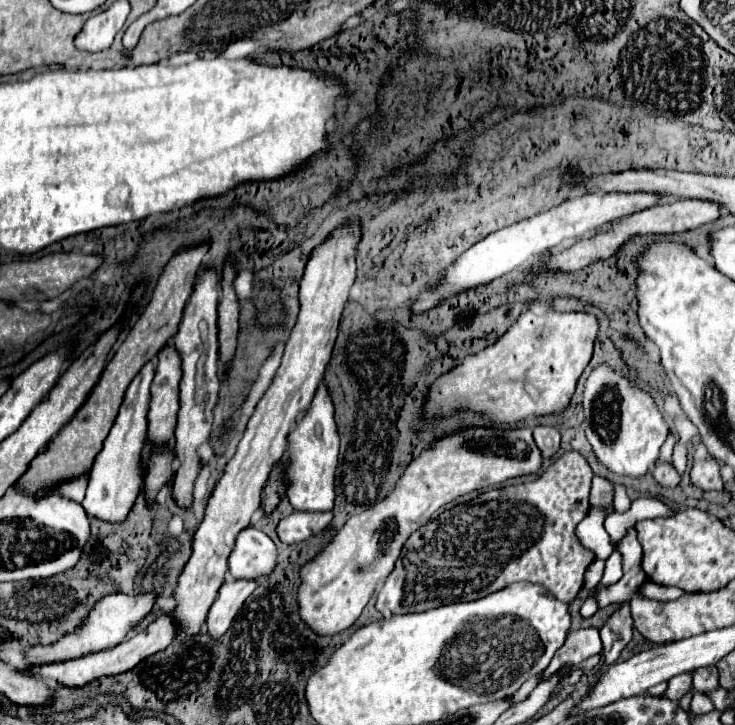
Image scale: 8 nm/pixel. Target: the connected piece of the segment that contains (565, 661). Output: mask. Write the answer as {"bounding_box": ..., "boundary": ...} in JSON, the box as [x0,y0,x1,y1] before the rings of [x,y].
{"bounding_box":[542,628,602,680],"boundary":[[[596,628],[572,632],[566,638],[566,644],[562,644],[562,648],[558,648],[558,652],[554,654],[552,664],[548,664],[548,668],[542,672],[542,680],[554,676],[564,666],[574,666],[594,654],[600,654],[600,650],[602,650],[602,642]]]}

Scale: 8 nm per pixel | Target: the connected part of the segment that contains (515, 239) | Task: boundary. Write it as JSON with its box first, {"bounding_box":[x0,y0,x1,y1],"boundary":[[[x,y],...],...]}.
{"bounding_box":[414,192,662,312],"boundary":[[[632,192],[632,194],[584,194],[582,198],[566,200],[556,208],[550,208],[546,212],[540,212],[528,220],[516,222],[512,226],[506,226],[502,230],[492,232],[478,244],[474,244],[470,250],[466,250],[448,270],[444,270],[438,276],[438,288],[436,290],[424,290],[416,302],[414,312],[424,312],[436,304],[440,304],[444,298],[458,294],[466,288],[488,284],[494,278],[500,278],[512,270],[522,268],[534,254],[542,254],[552,248],[560,248],[568,240],[578,240],[588,234],[592,234],[602,224],[622,218],[624,214],[636,214],[642,212],[662,200],[660,194],[654,192]]]}

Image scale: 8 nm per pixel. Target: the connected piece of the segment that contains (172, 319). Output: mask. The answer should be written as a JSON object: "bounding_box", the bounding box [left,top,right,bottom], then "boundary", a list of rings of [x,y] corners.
{"bounding_box":[20,242,210,496],"boundary":[[[200,242],[194,246],[182,246],[164,266],[160,280],[152,292],[152,300],[150,304],[144,308],[144,312],[140,314],[138,322],[132,326],[132,330],[128,332],[126,340],[120,344],[118,352],[114,354],[114,358],[110,360],[110,364],[106,366],[102,378],[98,380],[98,384],[92,388],[88,400],[84,402],[84,406],[78,410],[78,414],[52,438],[52,444],[48,446],[46,452],[40,452],[30,468],[26,470],[26,474],[20,478],[20,486],[22,492],[28,496],[40,496],[40,494],[50,494],[50,486],[54,486],[58,480],[68,480],[72,476],[80,476],[82,472],[88,472],[96,454],[102,448],[104,438],[108,436],[118,408],[124,400],[126,388],[132,382],[132,378],[138,374],[138,370],[142,368],[142,364],[146,364],[150,358],[154,358],[158,354],[158,350],[162,348],[162,344],[166,344],[178,330],[178,324],[182,320],[182,310],[192,294],[192,286],[196,282],[196,272],[200,268],[200,262],[204,260],[206,252],[208,252],[210,244],[208,242]]]}

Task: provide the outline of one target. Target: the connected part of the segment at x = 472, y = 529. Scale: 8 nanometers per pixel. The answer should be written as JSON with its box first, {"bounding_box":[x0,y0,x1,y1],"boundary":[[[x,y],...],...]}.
{"bounding_box":[376,450,594,614],"boundary":[[[570,450],[556,458],[550,468],[534,480],[488,490],[466,504],[442,512],[408,538],[392,574],[386,578],[378,594],[376,608],[382,614],[426,612],[446,604],[480,600],[482,596],[490,596],[514,582],[542,584],[554,598],[572,602],[584,584],[586,568],[594,560],[594,554],[586,550],[574,534],[578,522],[590,508],[588,496],[592,478],[594,472],[586,458],[582,458],[580,452]]]}

